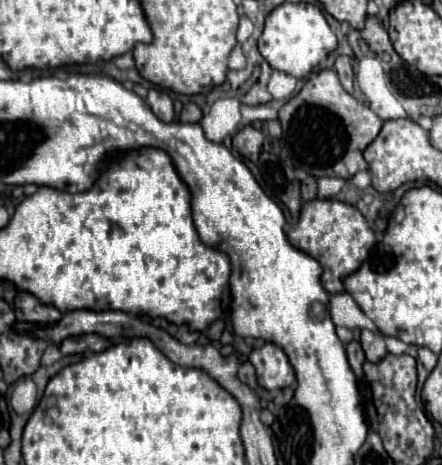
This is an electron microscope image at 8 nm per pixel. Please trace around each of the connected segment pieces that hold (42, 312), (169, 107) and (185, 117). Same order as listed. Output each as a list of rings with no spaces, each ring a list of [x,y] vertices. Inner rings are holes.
[[[17,292],[15,296],[15,316],[21,322],[37,322],[37,324],[53,324],[61,318],[59,310],[45,308],[33,294]]]
[[[151,88],[149,94],[147,94],[147,104],[153,108],[153,114],[159,120],[165,120],[165,122],[173,120],[173,102],[163,90]]]
[[[189,102],[189,104],[185,104],[185,108],[181,110],[179,120],[181,120],[181,122],[199,122],[201,116],[203,116],[203,114],[201,114],[199,106],[193,104],[193,102]]]

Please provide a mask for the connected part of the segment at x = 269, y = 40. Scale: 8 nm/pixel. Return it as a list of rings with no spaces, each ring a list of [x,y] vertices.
[[[283,2],[277,6],[265,19],[263,34],[258,40],[259,52],[271,64],[271,68],[287,72],[295,78],[305,78],[335,48],[337,36],[329,28],[323,12],[317,6],[303,2]]]

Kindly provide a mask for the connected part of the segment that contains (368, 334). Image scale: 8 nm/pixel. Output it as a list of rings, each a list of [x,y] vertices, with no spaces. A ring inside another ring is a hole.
[[[363,330],[361,332],[361,346],[363,346],[365,356],[367,356],[369,362],[379,362],[387,354],[383,334],[373,332],[373,330]]]

